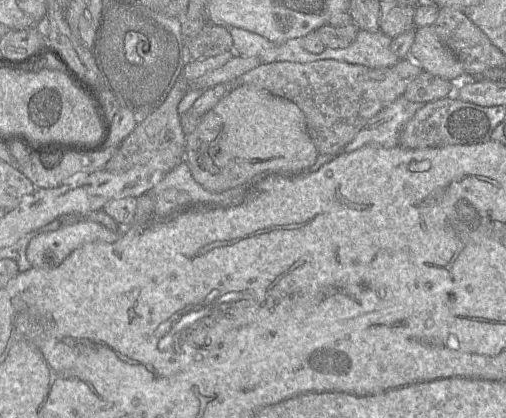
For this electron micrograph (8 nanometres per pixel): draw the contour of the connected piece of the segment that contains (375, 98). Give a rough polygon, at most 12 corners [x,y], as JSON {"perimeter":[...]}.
{"perimeter":[[261,63],[232,86],[294,102],[318,153],[343,152],[422,72]]}

